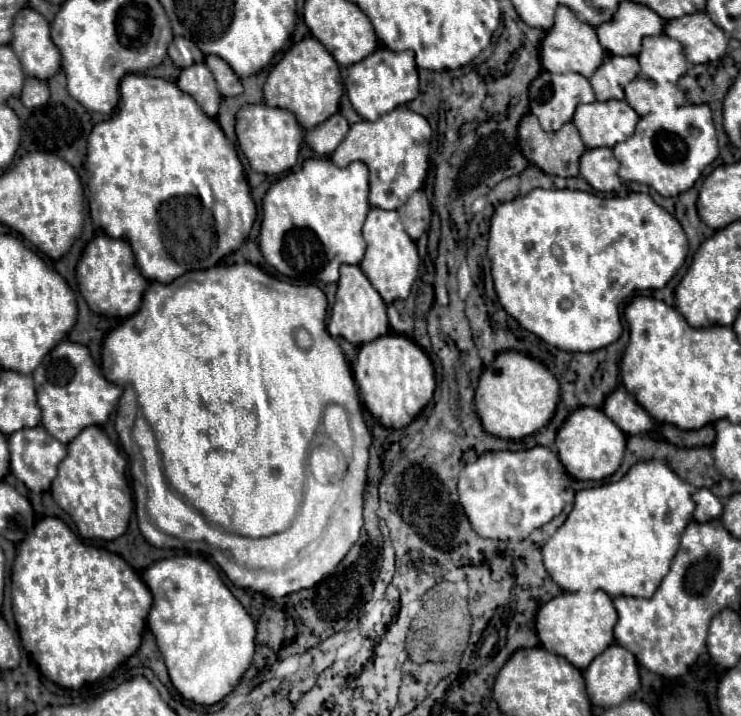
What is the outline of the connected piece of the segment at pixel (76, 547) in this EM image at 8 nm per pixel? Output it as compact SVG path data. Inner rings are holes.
M40 518L34 530L18 544L12 588L14 620L22 646L48 680L70 690L106 678L118 664L137 652L152 606L152 594L122 556L84 544L60 518Z

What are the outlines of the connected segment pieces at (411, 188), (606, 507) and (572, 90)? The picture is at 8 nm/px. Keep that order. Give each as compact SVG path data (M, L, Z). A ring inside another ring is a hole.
M398 106L374 122L352 124L344 144L332 154L336 166L348 166L360 160L370 170L370 204L384 210L398 210L408 196L422 188L429 169L430 124L424 116Z
M640 460L618 482L576 492L574 508L566 522L542 546L544 566L552 580L566 592L604 590L612 598L650 598L660 586L662 578L668 574L668 568L678 552L682 532L688 526L688 520L692 520L692 512L694 500L690 494L690 484L680 480L680 476L676 476L676 472L662 460Z
M542 70L530 84L530 112L540 120L540 126L546 132L560 130L566 122L572 120L572 114L578 104L594 102L594 92L586 76L568 72L568 74L552 74Z

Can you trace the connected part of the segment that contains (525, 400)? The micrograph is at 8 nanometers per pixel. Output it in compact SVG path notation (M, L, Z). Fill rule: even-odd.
M500 352L494 362L482 372L476 388L476 412L486 432L498 438L524 438L538 432L552 418L560 396L558 380L550 370L520 352Z

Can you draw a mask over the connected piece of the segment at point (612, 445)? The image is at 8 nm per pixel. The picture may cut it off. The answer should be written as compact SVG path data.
M576 408L556 434L556 450L566 472L578 480L602 480L614 474L622 462L626 434L598 408Z

